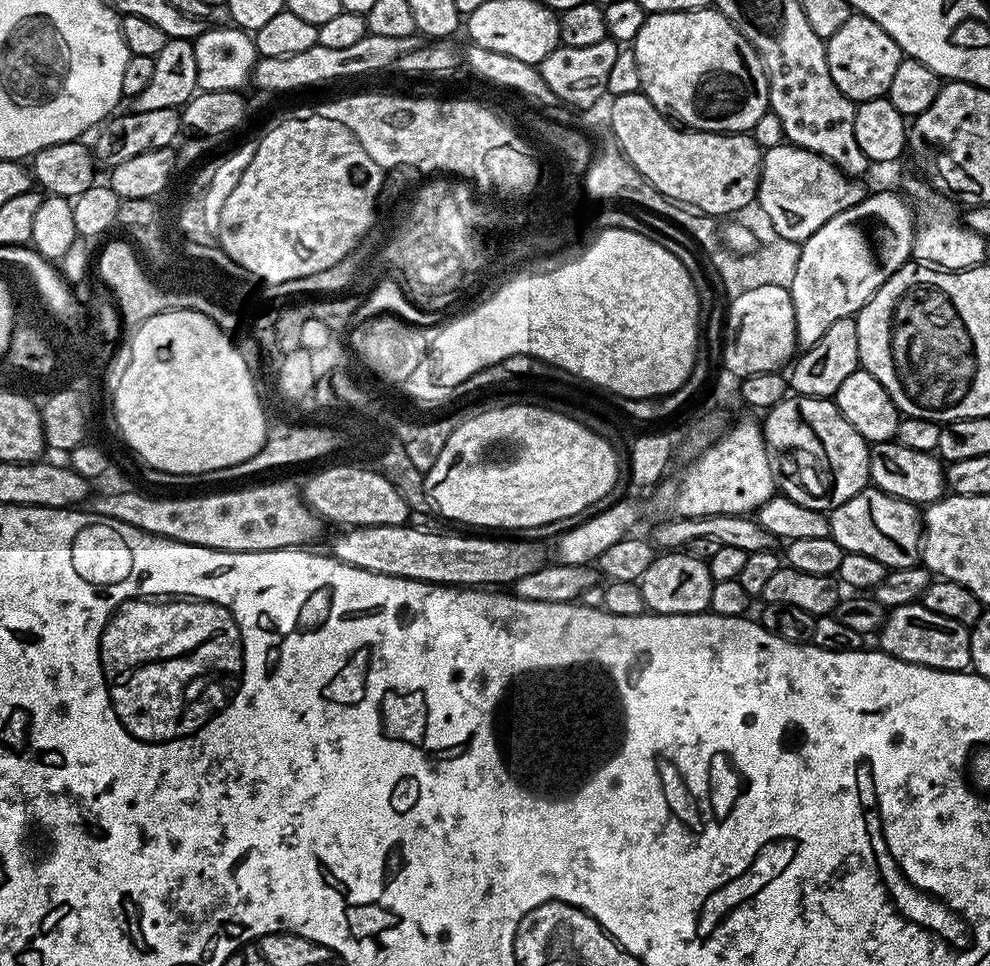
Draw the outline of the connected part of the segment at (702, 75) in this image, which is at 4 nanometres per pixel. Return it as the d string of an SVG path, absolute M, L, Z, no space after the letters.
M715 7L691 8L689 12L653 12L645 15L642 30L638 30L634 41L634 51L638 58L638 70L642 73L640 91L657 110L667 113L673 121L679 122L685 129L698 132L743 132L748 134L758 122L758 118L762 118L762 114L769 111L768 72L764 69L764 63L760 61L760 55L756 53L752 43L726 17L716 11Z

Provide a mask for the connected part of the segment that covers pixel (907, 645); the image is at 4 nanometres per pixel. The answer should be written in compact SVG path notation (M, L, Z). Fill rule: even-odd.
M919 602L898 606L885 615L884 624L878 633L879 651L927 668L937 668L947 672L963 672L972 662L972 638L969 625L954 622L954 618L942 618L926 610Z

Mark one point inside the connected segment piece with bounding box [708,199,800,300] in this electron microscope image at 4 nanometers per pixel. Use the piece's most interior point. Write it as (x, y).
(774, 262)

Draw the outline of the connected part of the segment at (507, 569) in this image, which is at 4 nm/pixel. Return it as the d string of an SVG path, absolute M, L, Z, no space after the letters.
M398 526L349 527L332 540L330 554L343 564L358 566L374 574L410 578L427 584L447 584L453 588L512 586L518 578L534 574L546 563L546 556L534 540L491 540L488 534L451 536L448 532L427 532L424 528Z

